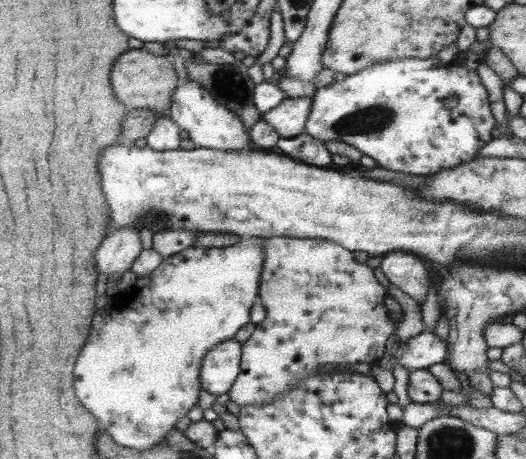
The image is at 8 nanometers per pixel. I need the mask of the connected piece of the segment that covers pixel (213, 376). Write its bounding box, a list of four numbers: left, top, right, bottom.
[198,339,241,395]

